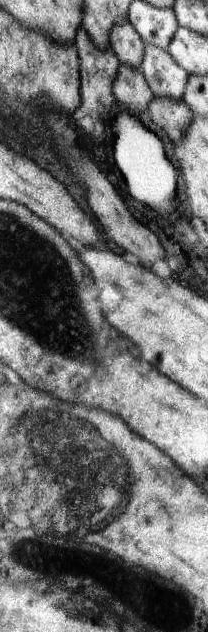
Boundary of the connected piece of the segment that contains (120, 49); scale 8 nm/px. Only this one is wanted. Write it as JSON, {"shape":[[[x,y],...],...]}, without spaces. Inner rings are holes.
{"shape":[[[129,21],[114,27],[110,41],[109,49],[117,56],[121,64],[134,68],[140,67],[146,45]]]}

